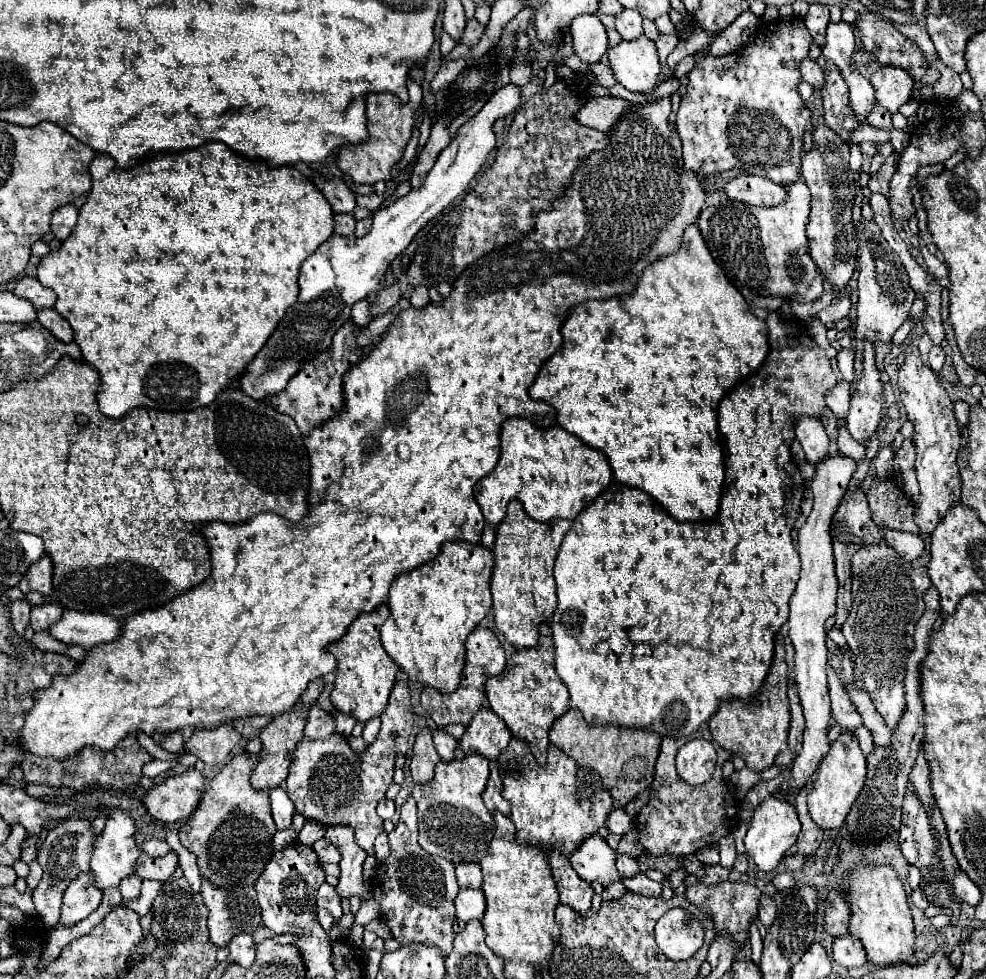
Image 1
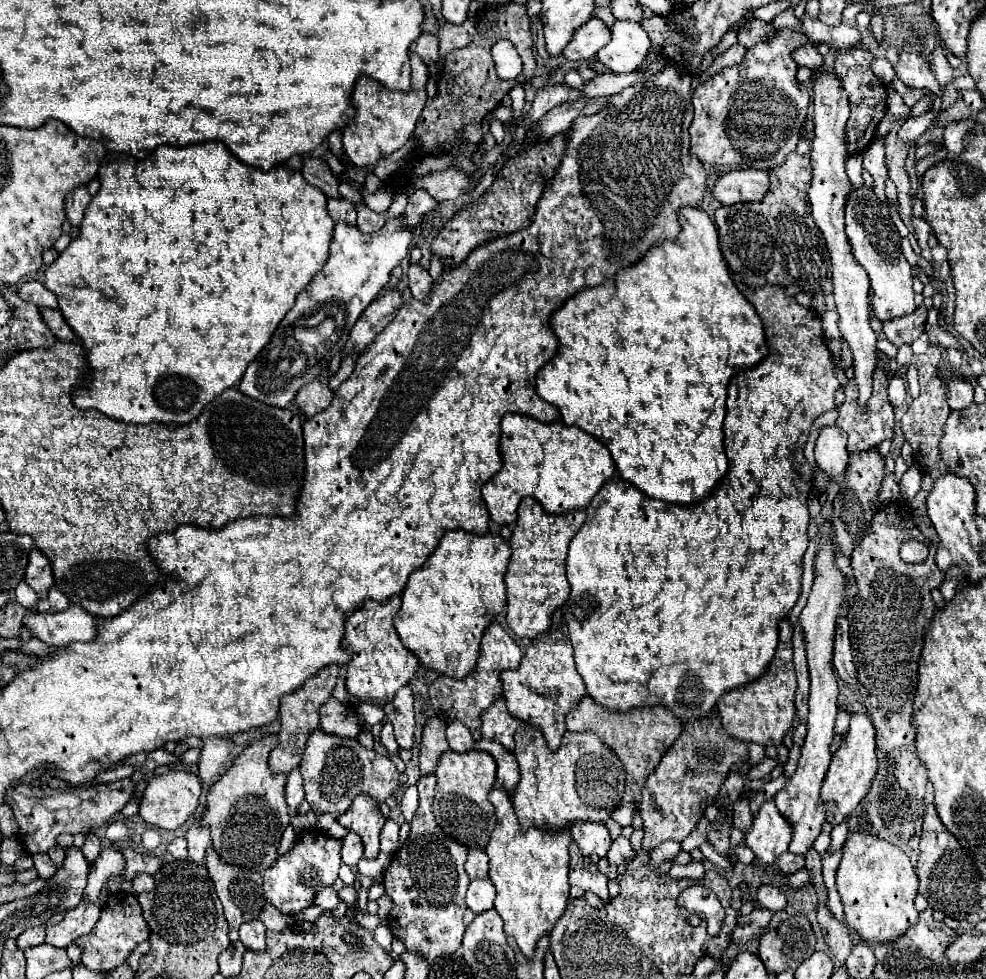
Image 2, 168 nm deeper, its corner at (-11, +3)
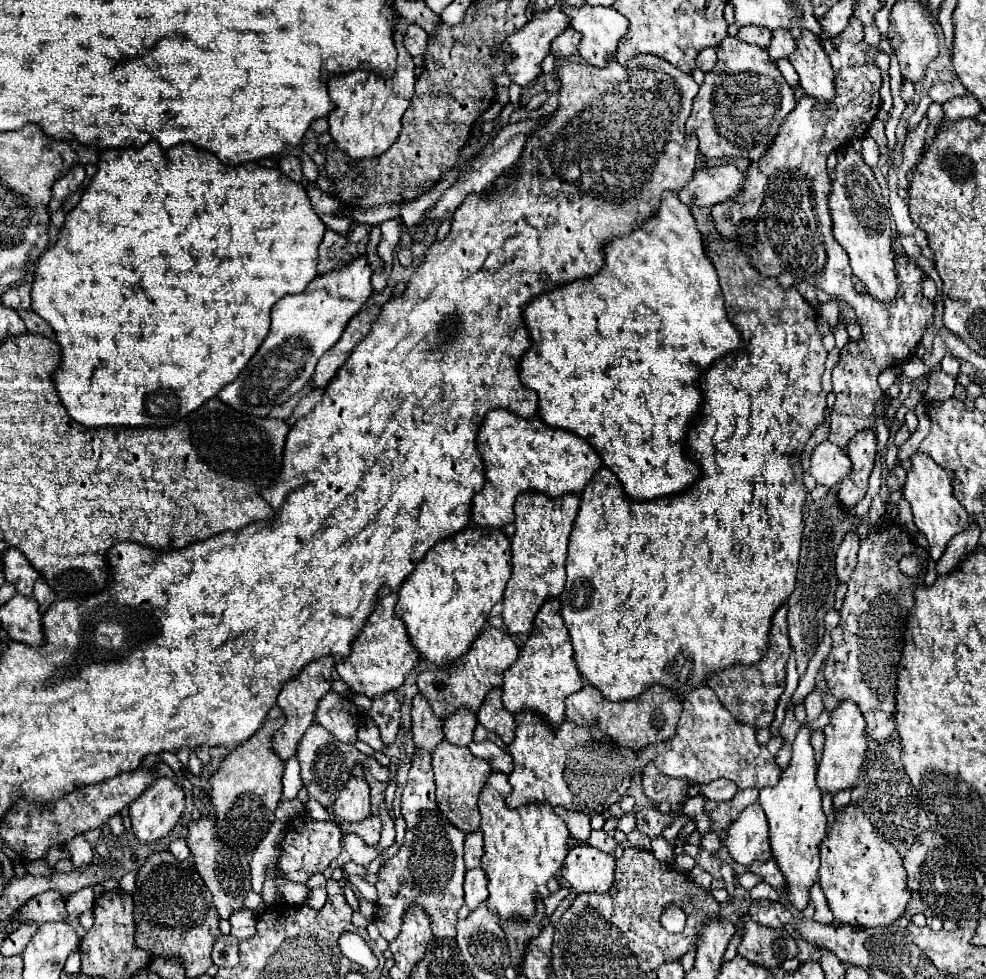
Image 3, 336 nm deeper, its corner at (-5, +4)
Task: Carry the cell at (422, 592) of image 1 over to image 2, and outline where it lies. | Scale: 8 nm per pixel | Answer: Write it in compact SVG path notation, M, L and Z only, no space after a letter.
M448 531L440 539L436 551L428 557L428 561L410 575L406 589L402 593L402 607L394 617L394 627L402 643L420 659L420 663L442 675L462 679L474 669L484 629L506 605L504 575L512 551L506 539L490 535L492 533L476 535L466 531Z

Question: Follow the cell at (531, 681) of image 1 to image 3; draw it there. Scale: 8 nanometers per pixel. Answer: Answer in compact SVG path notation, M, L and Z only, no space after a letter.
M548 600L540 608L538 616L534 618L534 628L524 648L520 650L516 662L504 672L502 702L506 710L512 714L522 710L532 710L542 718L546 718L554 728L560 728L560 724L566 720L564 700L584 686L582 674L578 672L572 654L574 652L572 652L570 636L560 616L560 602Z

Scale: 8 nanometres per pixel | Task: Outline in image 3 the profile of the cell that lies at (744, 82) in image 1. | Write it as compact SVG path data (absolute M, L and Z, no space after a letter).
M726 38L716 46L718 62L700 84L686 134L696 134L706 158L760 160L774 142L784 118L794 110L796 98L766 48Z

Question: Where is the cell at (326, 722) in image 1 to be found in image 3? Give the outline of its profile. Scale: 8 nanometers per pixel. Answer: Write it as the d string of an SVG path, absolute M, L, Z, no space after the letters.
M328 692L320 700L316 708L316 722L342 742L354 744L358 740L358 710L348 698L338 696L336 692Z

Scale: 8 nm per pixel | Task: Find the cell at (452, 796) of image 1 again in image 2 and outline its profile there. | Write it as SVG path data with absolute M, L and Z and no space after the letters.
M446 751L440 757L438 769L436 769L438 785L436 785L436 797L434 797L434 815L436 821L452 833L456 841L462 845L476 849L486 847L490 833L496 827L496 815L494 807L488 803L488 791L494 787L496 779L496 763L494 757L484 751Z

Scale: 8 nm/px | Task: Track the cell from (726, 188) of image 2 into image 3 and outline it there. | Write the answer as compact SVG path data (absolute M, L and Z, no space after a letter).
M732 164L716 166L716 168L702 168L694 172L694 178L690 184L686 184L680 192L678 198L686 206L714 206L714 204L724 204L732 202L740 196L742 184L746 182L746 174L740 172Z

